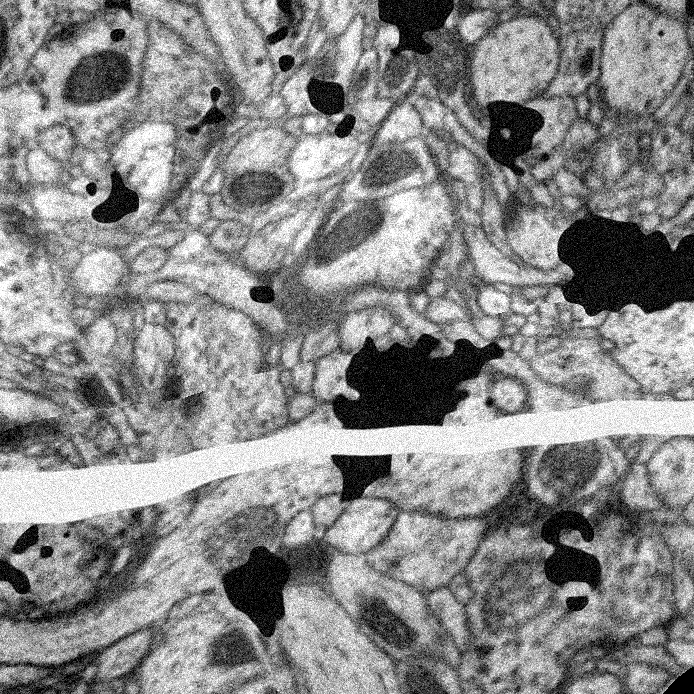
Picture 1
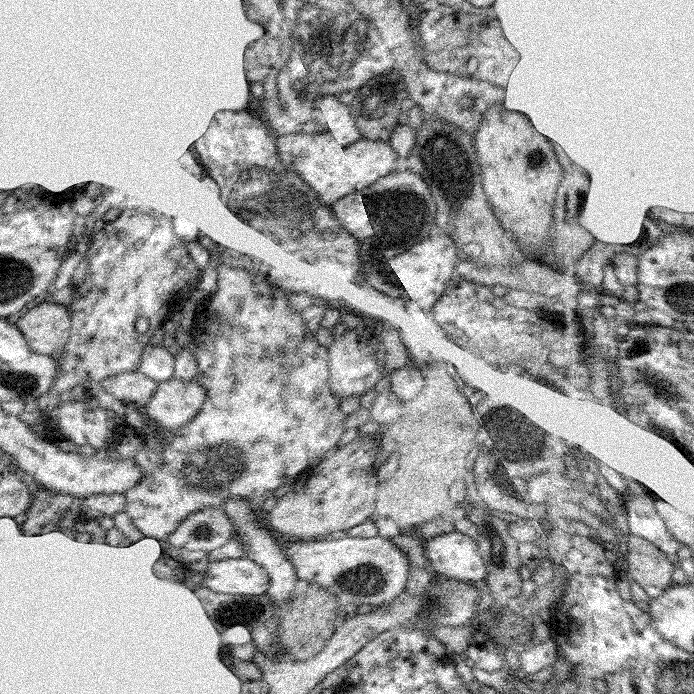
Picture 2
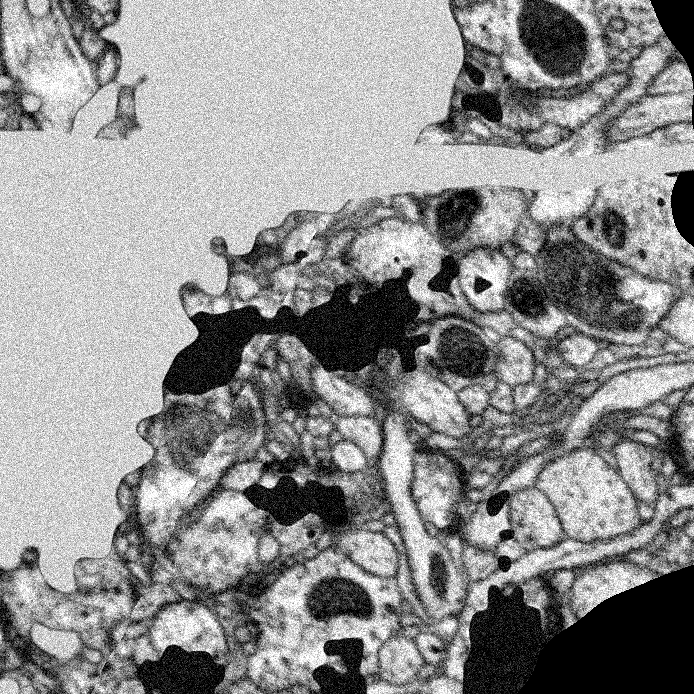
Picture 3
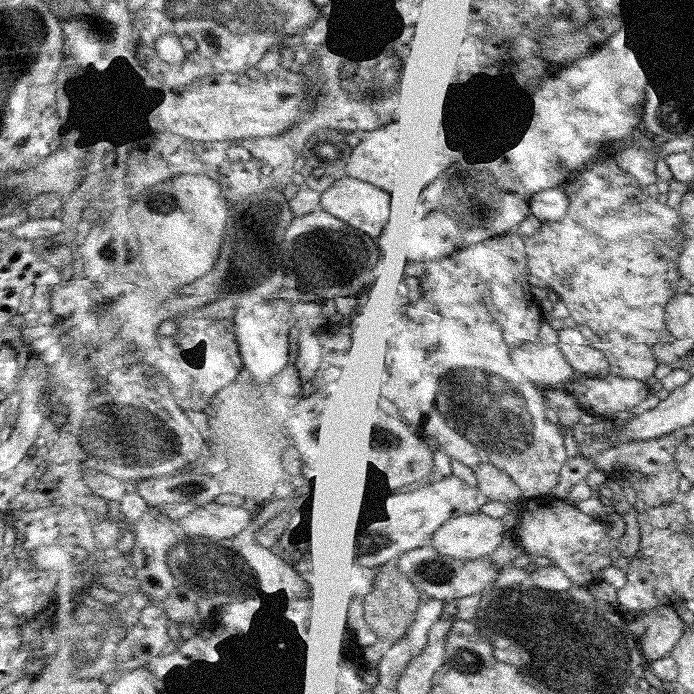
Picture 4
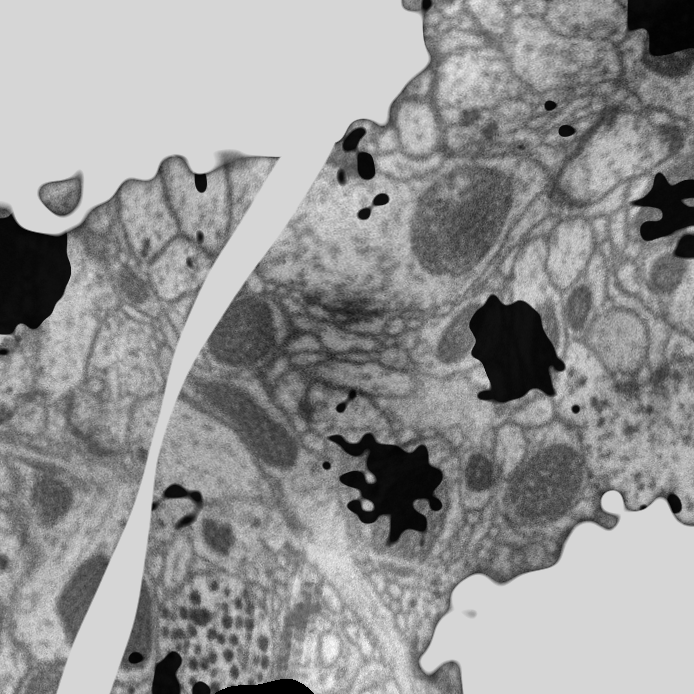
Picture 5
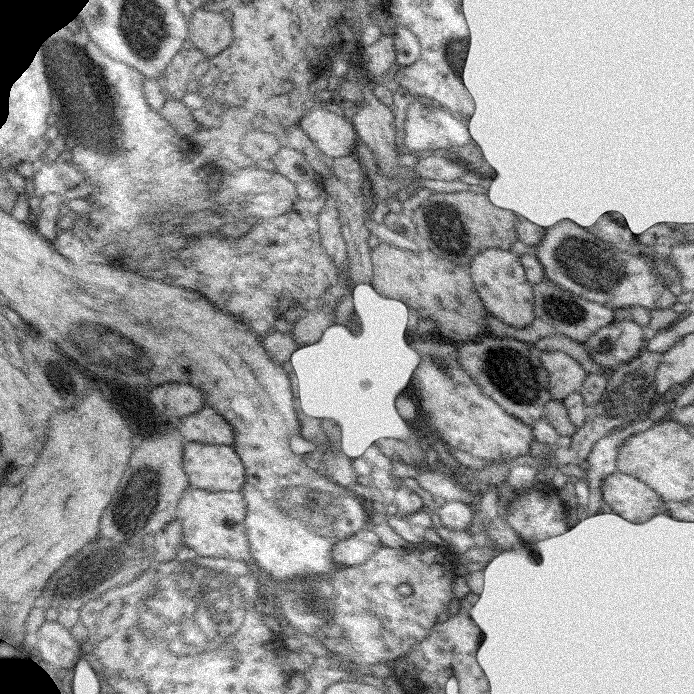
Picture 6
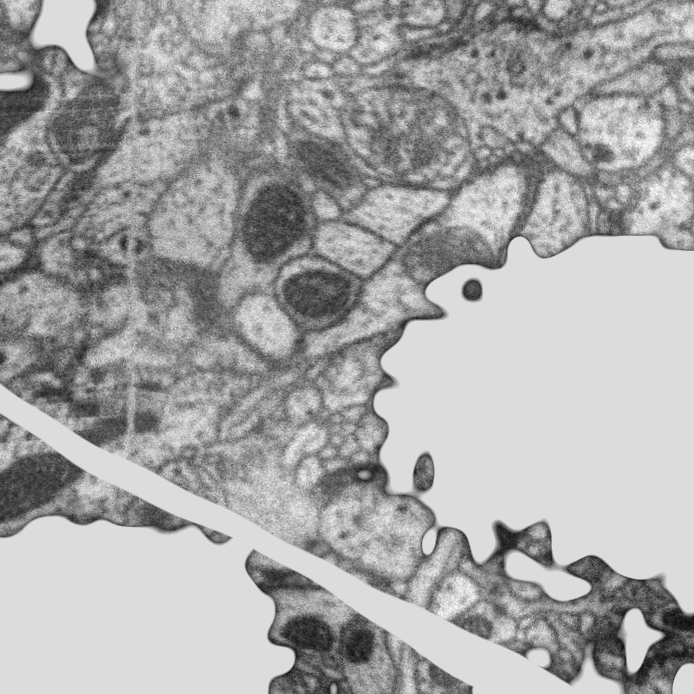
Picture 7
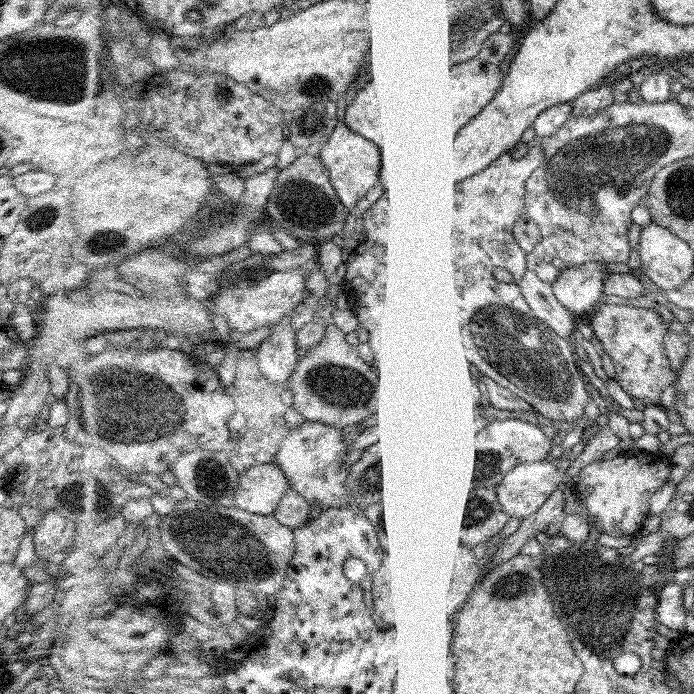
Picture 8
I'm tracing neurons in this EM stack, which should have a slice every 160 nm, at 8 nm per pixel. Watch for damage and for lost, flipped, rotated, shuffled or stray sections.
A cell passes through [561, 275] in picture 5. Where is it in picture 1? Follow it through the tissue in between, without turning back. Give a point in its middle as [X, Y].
[318, 156]

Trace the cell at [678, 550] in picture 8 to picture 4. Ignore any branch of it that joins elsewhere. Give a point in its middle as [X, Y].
[664, 629]

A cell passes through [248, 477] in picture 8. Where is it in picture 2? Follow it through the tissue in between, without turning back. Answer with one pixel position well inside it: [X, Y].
[455, 556]

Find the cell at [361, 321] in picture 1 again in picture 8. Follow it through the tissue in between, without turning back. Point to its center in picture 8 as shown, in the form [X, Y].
[575, 290]

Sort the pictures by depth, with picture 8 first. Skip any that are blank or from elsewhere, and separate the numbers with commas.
8, 5, 4, 2, 7, 3, 6, 1

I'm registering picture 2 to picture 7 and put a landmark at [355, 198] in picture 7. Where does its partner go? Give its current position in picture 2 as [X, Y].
[369, 111]

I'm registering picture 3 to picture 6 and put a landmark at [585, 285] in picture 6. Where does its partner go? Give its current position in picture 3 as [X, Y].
[555, 290]

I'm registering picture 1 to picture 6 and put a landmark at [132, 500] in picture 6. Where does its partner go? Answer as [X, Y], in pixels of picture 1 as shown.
[368, 605]

